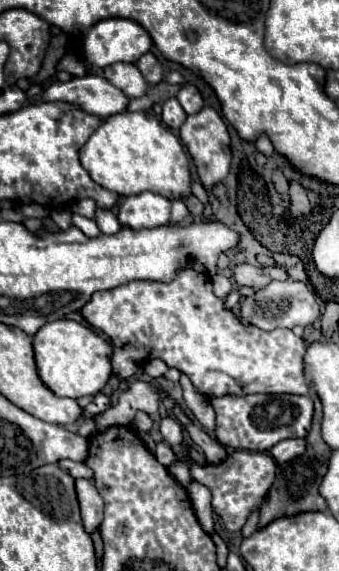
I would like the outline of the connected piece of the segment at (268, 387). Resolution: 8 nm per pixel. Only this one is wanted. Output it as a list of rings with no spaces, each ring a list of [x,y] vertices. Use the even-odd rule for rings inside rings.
[[[190,267],[178,269],[178,275],[170,283],[158,281],[134,281],[114,287],[110,291],[98,291],[90,297],[90,303],[82,307],[82,317],[110,339],[112,373],[122,381],[134,377],[138,367],[154,357],[160,357],[168,367],[176,367],[186,373],[198,393],[224,395],[224,393],[292,393],[308,395],[308,377],[304,373],[306,343],[290,329],[262,331],[254,325],[244,325],[232,317],[232,311],[224,309],[224,301],[212,293],[210,277]]]

